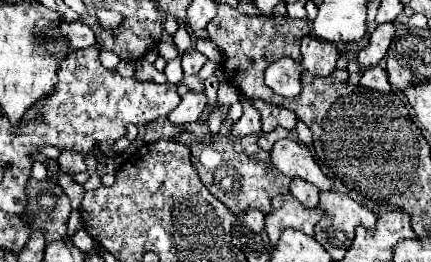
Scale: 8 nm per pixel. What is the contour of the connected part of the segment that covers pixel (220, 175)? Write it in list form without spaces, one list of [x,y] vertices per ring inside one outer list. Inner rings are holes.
[[[158,118],[154,122],[150,122],[146,126],[146,136],[144,142],[150,144],[158,138],[172,138],[180,132],[188,132],[194,136],[194,142],[190,144],[190,160],[194,170],[198,172],[202,184],[222,202],[226,204],[234,214],[240,214],[242,210],[246,210],[248,206],[258,208],[262,214],[268,214],[272,208],[272,198],[276,194],[284,194],[288,190],[288,178],[274,170],[274,164],[268,156],[268,152],[264,152],[258,146],[258,138],[254,134],[250,136],[232,136],[230,132],[224,136],[216,136],[210,132],[210,128],[204,122],[194,122],[188,126],[174,126],[168,122],[168,118]]]

